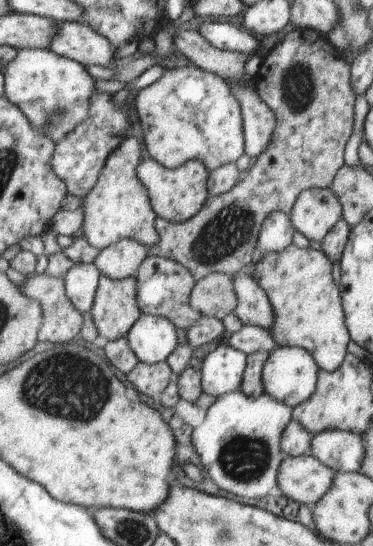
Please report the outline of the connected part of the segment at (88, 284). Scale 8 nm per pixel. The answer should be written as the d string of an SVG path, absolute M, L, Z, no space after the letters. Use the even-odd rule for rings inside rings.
M91 263L74 264L62 278L65 293L79 313L90 310L100 272Z

